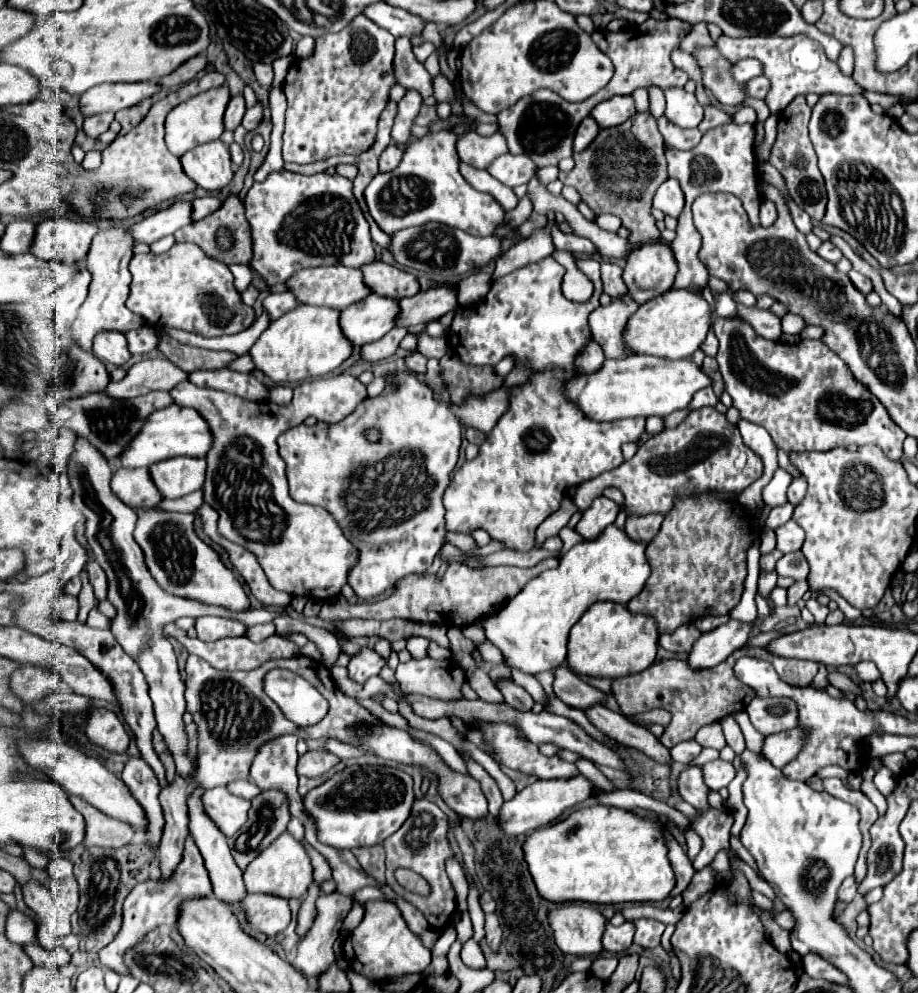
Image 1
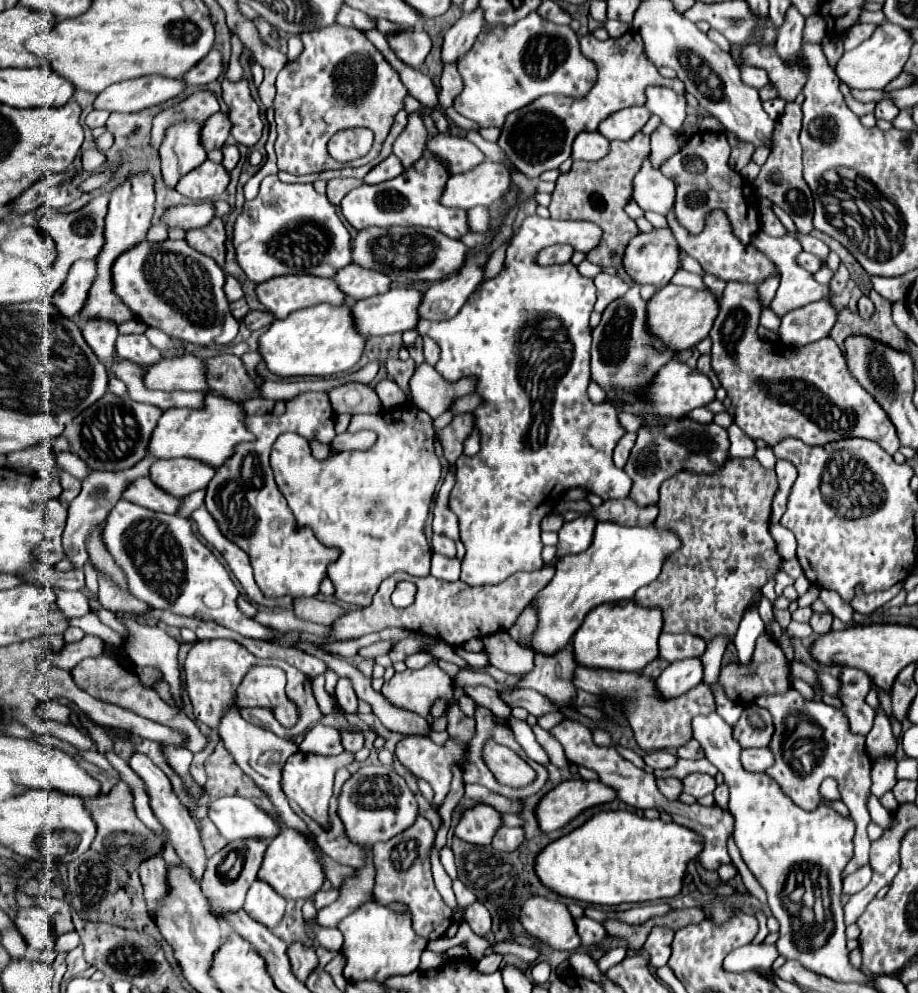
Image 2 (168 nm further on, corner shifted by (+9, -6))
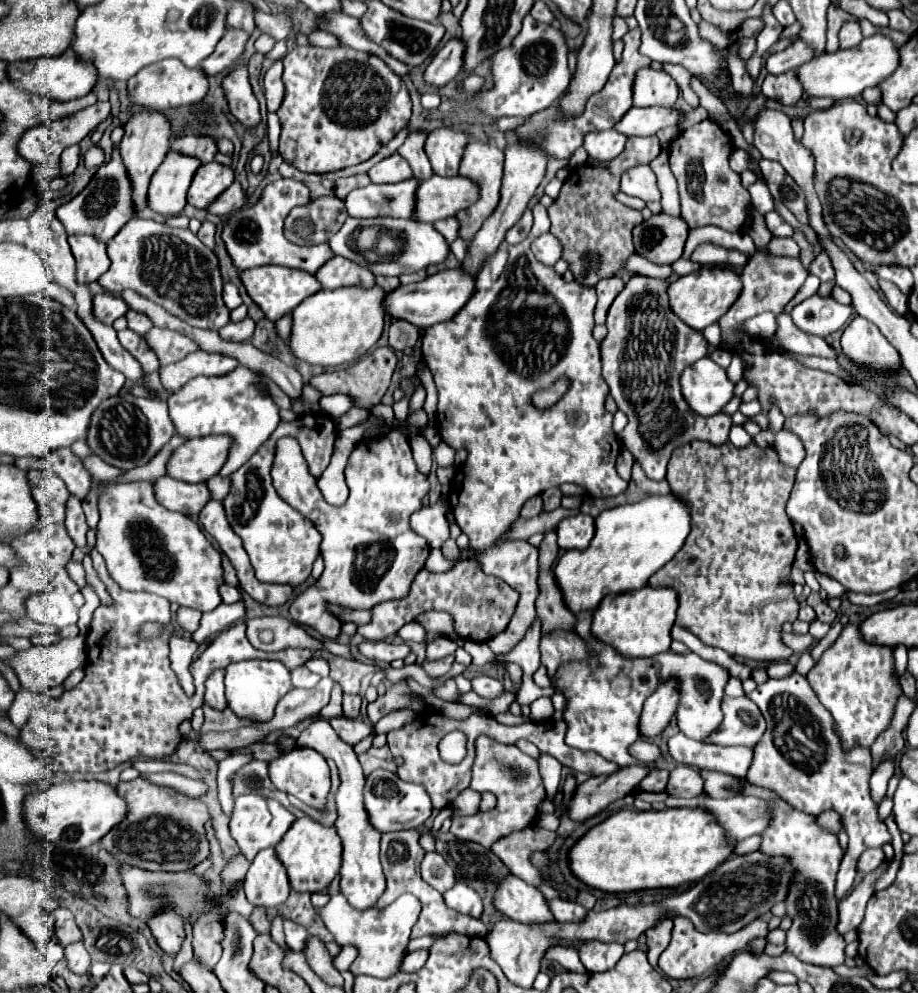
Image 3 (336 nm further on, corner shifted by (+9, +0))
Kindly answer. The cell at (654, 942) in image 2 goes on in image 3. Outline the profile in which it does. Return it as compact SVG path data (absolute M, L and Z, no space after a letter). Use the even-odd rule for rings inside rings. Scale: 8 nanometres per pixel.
M665 918L661 922L657 922L653 928L649 928L645 932L647 936L647 946L649 946L649 964L653 968L657 968L657 958L659 954L669 946L669 940L671 940L671 928L673 928L673 920Z

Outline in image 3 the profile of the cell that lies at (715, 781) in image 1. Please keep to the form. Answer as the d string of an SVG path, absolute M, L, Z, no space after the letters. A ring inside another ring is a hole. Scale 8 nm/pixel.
M677 766L671 770L667 792L675 798L693 798L703 792L703 778L693 766Z

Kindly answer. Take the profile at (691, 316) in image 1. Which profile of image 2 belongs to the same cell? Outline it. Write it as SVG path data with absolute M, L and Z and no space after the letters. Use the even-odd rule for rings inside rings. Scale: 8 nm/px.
M667 284L649 300L647 322L653 336L657 336L663 342L663 346L673 348L675 352L683 352L697 346L703 338L709 336L709 330L713 328L713 322L717 318L717 304L719 304L717 296L707 288L695 290Z

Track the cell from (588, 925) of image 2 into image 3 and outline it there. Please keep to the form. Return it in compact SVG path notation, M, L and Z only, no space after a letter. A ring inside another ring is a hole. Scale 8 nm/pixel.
M551 900L549 908L553 910L557 922L581 922L587 916L587 910L581 904L567 902L567 900Z

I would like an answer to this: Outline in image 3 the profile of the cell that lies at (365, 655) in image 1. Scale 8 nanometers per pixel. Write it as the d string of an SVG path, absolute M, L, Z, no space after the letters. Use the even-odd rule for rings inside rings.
M343 694L343 714L347 718L357 718L359 716L359 708L361 708L361 696Z

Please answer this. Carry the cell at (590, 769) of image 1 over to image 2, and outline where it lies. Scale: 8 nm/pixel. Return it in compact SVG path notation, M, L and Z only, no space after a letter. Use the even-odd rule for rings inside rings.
M538 724L532 727L532 731L536 737L537 742L539 742L539 744L547 752L550 762L553 765L560 768L560 765L564 765L564 761L568 761L563 748L561 748L561 744L553 735L551 735L549 731L542 729Z

